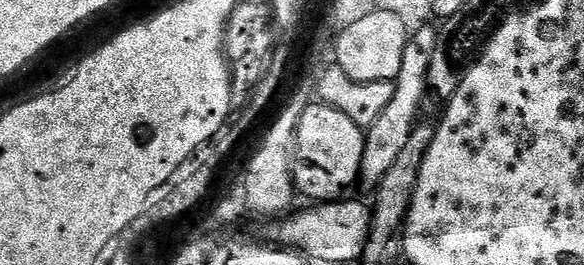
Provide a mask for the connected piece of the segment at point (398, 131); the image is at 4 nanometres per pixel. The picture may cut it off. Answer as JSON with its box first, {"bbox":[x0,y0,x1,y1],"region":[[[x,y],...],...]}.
{"bbox":[358,31,440,189],"region":[[[422,31],[411,38],[404,49],[404,61],[400,61],[400,73],[393,80],[394,92],[392,101],[388,101],[388,109],[376,117],[371,127],[365,128],[366,144],[364,157],[360,161],[358,178],[361,185],[369,189],[377,189],[380,181],[384,181],[388,168],[396,162],[396,156],[404,149],[408,137],[412,137],[416,124],[419,122],[418,110],[422,102],[428,99],[428,69],[432,65],[432,57],[439,51],[440,43],[434,40],[430,31]]]}

